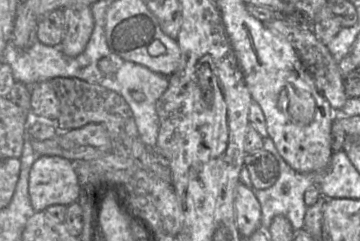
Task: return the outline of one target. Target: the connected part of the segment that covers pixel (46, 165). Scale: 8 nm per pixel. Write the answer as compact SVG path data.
M40 155L33 163L29 174L29 197L35 212L44 211L51 205L70 205L77 202L82 187L76 172L75 163L54 155Z

